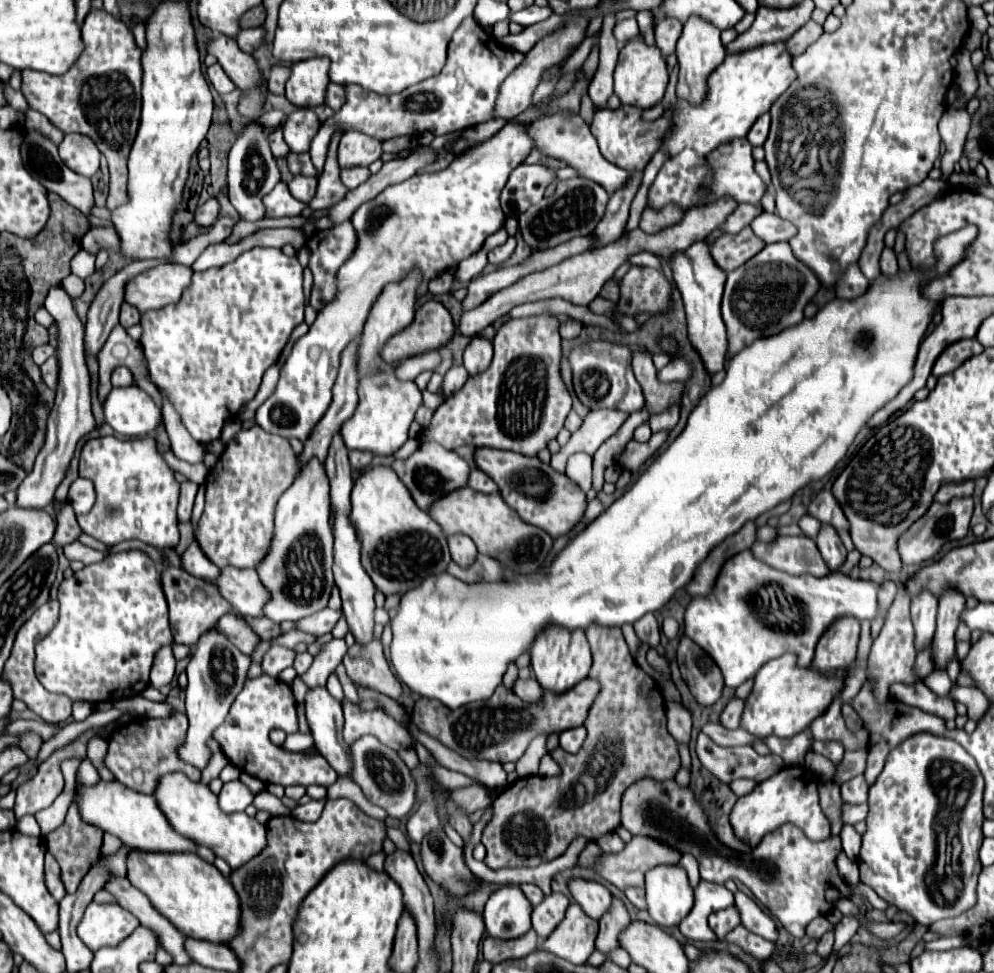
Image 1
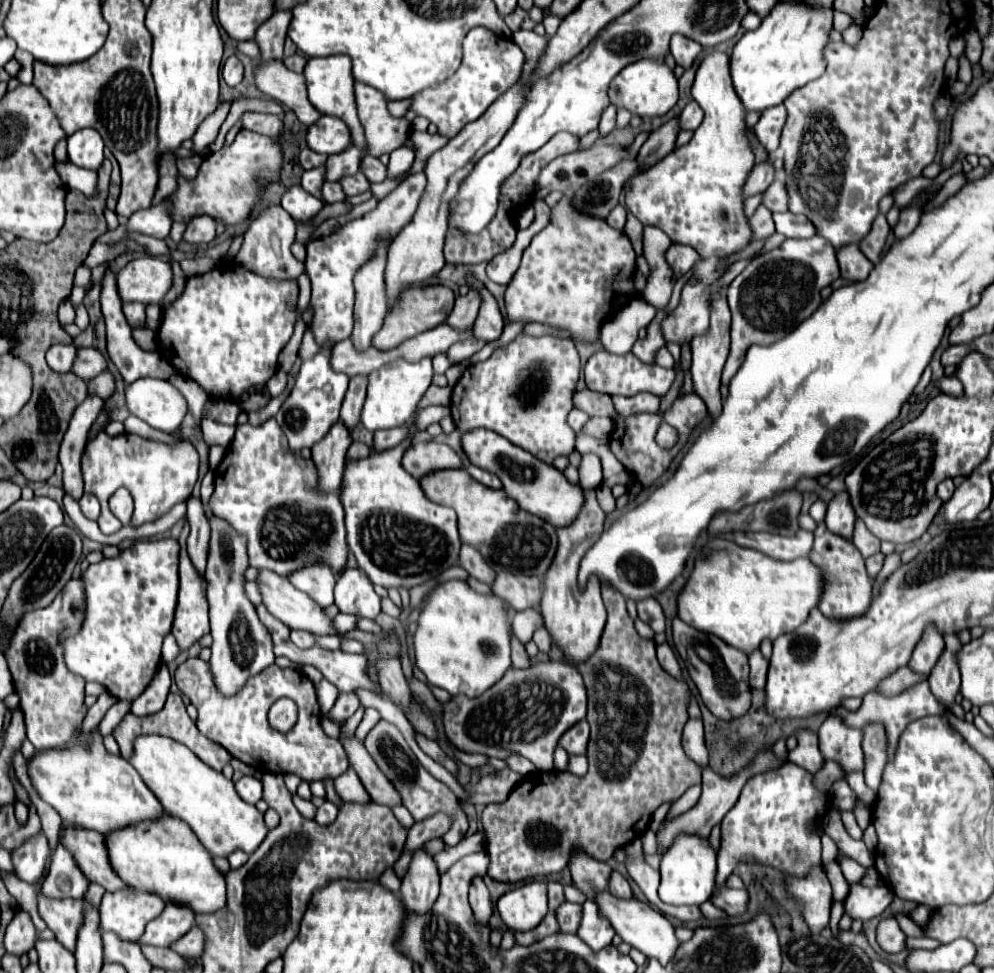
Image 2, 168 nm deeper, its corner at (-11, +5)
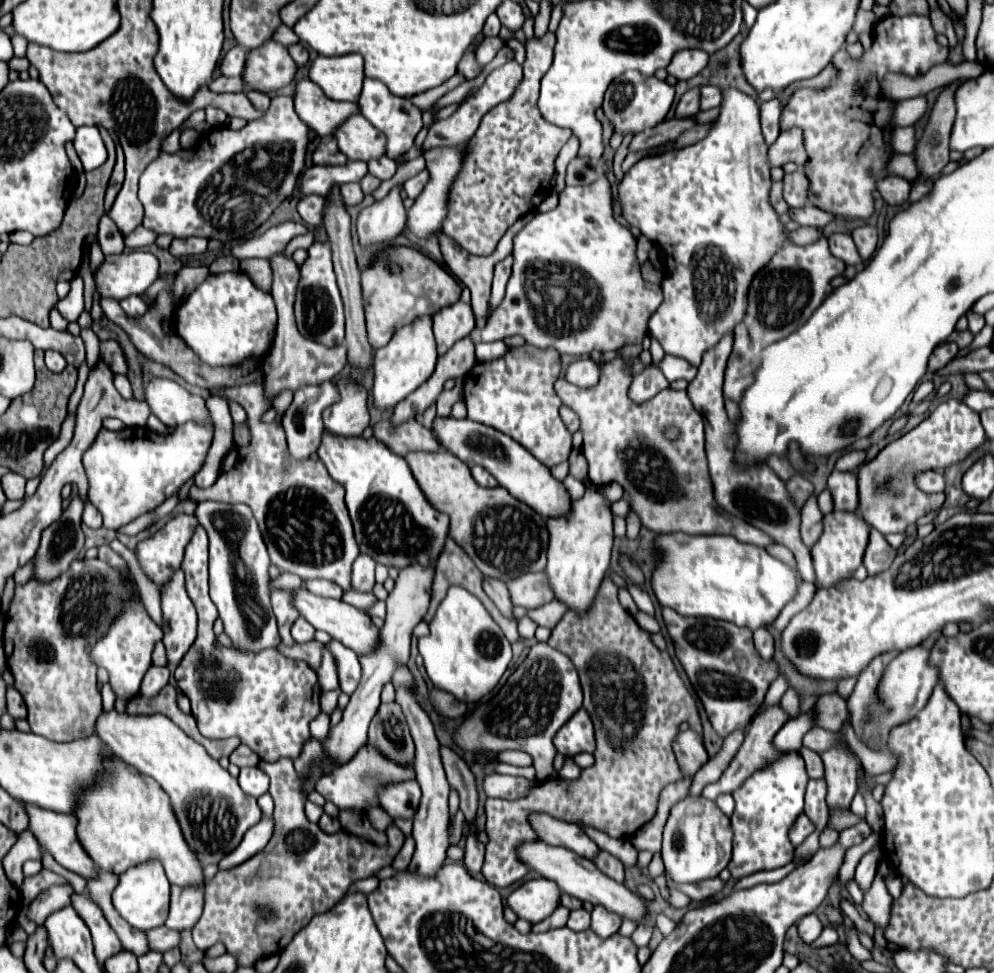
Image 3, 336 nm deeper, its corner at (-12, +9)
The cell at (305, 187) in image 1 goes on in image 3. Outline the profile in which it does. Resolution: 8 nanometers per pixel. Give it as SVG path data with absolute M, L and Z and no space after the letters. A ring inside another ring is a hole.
M342 184L340 186L340 196L342 196L346 206L356 206L364 198L364 194L360 192L360 184Z

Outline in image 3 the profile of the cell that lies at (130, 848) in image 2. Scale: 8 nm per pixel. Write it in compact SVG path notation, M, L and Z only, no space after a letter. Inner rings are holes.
M122 760L108 764L108 780L84 796L84 808L76 812L80 824L80 842L96 866L116 876L128 868L144 864L148 860L160 860L170 884L182 888L204 888L204 868L196 852L182 836L180 824L172 810L172 802L166 792L148 776L136 772Z

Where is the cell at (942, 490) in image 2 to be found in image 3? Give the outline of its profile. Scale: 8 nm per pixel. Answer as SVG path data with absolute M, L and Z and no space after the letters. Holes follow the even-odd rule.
M926 472L918 476L918 484L924 492L944 492L946 490L946 478L940 472Z

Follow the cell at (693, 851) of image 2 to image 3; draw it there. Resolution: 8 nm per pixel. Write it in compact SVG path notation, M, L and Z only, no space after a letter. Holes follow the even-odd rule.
M702 796L684 798L674 808L664 828L662 858L666 872L674 884L698 884L708 878L716 878L730 862L732 856L732 830L730 820L718 810L718 806Z

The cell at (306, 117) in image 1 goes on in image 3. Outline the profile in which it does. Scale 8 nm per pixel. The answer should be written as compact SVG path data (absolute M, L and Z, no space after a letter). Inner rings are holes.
M362 114L348 116L332 134L338 142L338 150L350 160L364 160L384 154L384 136L364 120Z

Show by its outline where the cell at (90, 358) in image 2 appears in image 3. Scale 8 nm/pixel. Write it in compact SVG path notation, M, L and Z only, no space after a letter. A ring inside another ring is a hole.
M114 340L100 342L100 358L114 374L126 374L126 360L118 342Z

